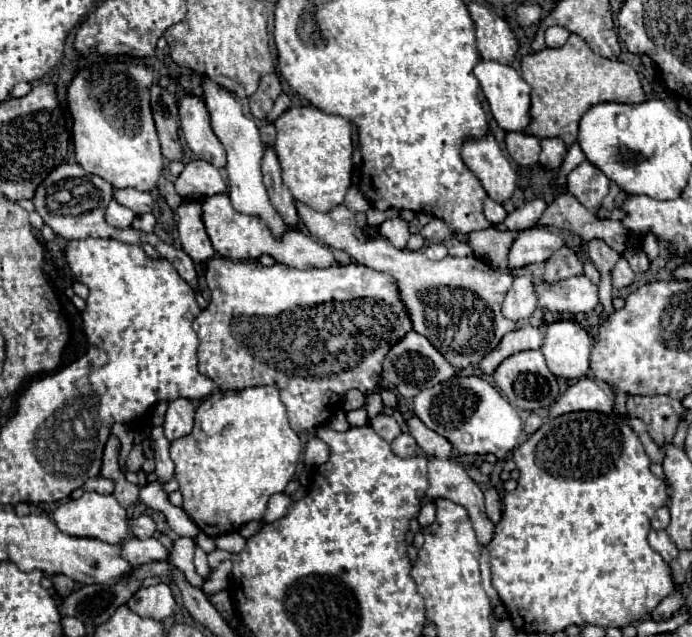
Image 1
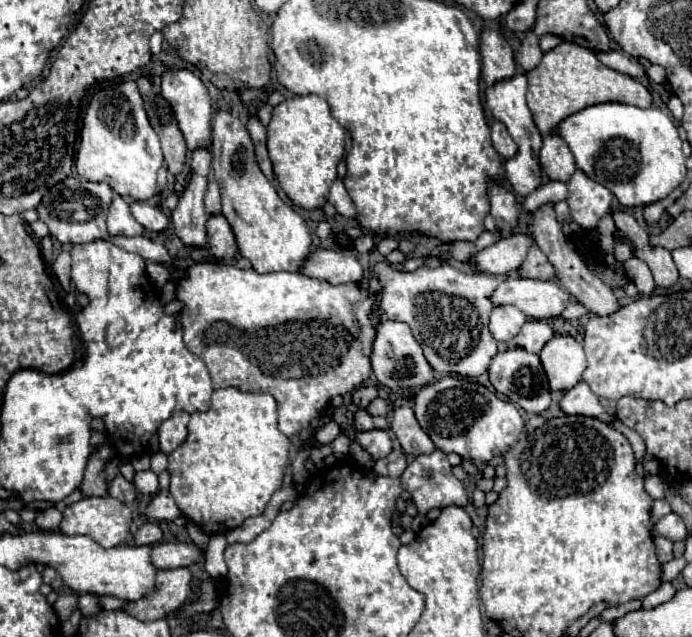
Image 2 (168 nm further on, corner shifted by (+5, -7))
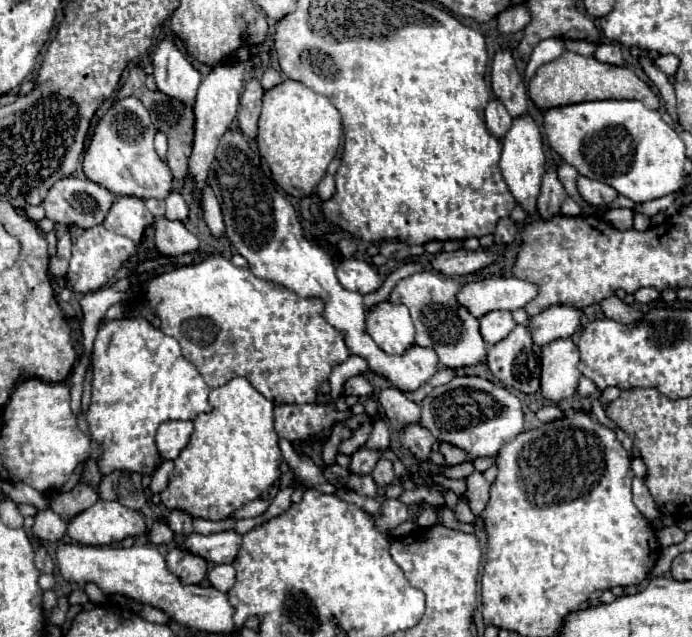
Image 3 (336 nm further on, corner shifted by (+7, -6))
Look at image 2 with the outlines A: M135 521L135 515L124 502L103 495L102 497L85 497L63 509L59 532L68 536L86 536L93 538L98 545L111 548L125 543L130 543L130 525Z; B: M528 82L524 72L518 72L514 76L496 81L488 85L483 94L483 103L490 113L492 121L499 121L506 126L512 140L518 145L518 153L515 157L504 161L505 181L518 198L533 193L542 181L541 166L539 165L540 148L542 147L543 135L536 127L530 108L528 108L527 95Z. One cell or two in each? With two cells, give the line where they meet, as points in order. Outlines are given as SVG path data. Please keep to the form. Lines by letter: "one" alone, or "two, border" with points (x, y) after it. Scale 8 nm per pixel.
A: one
B: one

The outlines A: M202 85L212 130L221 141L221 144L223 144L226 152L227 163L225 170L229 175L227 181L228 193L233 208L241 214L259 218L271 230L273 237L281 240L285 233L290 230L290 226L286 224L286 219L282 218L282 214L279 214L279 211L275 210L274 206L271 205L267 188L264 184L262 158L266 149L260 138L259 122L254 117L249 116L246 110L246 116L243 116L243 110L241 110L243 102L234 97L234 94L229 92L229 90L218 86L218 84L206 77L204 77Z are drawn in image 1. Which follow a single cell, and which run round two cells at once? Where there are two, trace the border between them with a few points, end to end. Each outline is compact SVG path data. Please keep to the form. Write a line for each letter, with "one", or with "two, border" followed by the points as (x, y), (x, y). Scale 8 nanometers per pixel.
A: one

